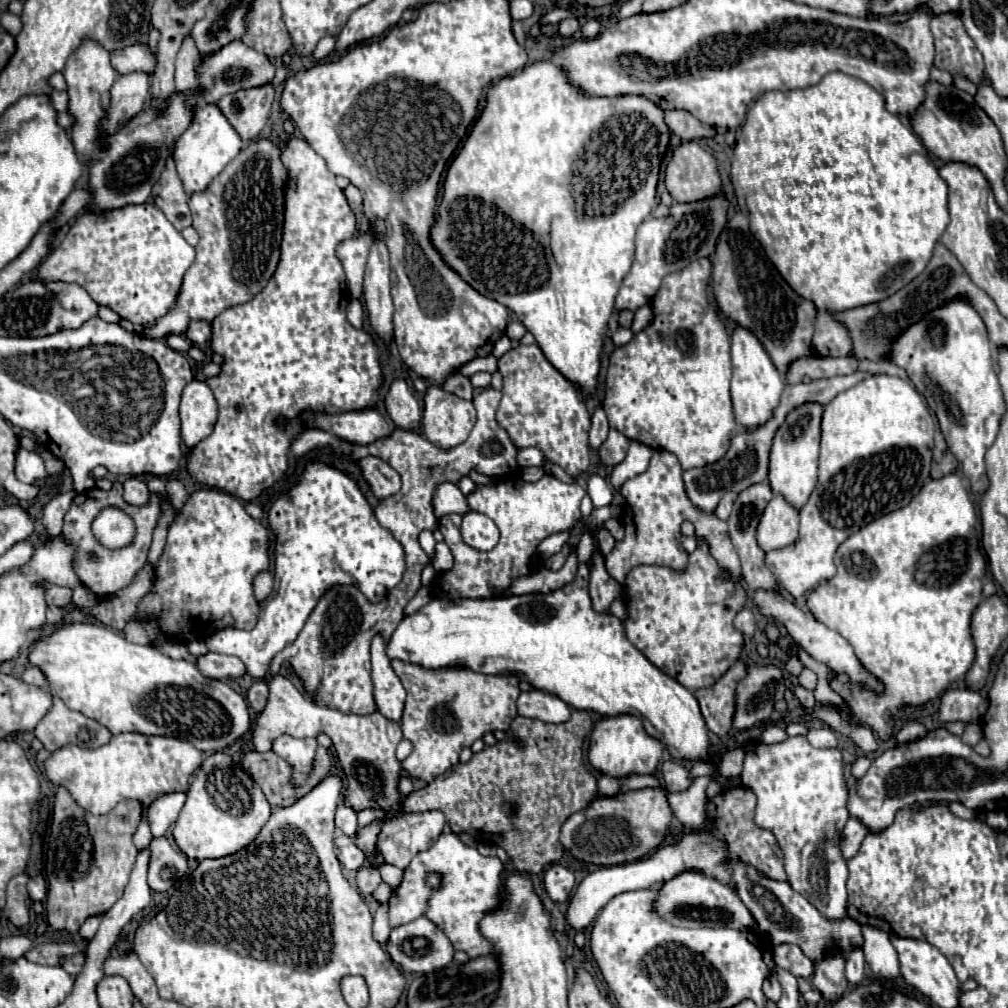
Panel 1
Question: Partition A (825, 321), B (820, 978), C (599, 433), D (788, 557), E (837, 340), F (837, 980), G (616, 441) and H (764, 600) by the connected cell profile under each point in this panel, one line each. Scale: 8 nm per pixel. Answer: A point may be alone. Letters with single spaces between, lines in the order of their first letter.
A E
B F
C
D
G
H

